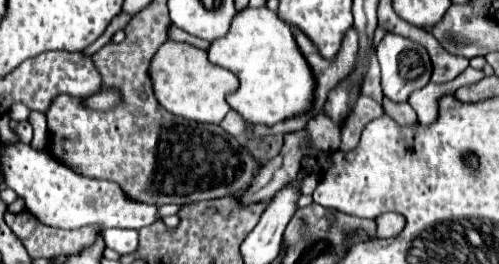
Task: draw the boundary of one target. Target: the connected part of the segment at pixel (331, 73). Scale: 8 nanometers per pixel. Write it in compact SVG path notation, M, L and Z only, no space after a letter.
M352 28L352 32L346 36L346 42L342 42L342 54L338 56L338 62L322 62L322 58L318 58L318 50L314 50L314 46L310 46L310 42L306 42L306 38L302 38L300 34L294 34L294 38L296 38L302 54L306 54L306 60L310 62L310 66L314 66L314 74L318 78L318 114L320 114L322 102L326 100L330 86L336 86L346 74L350 74L350 70L354 70L358 38Z

